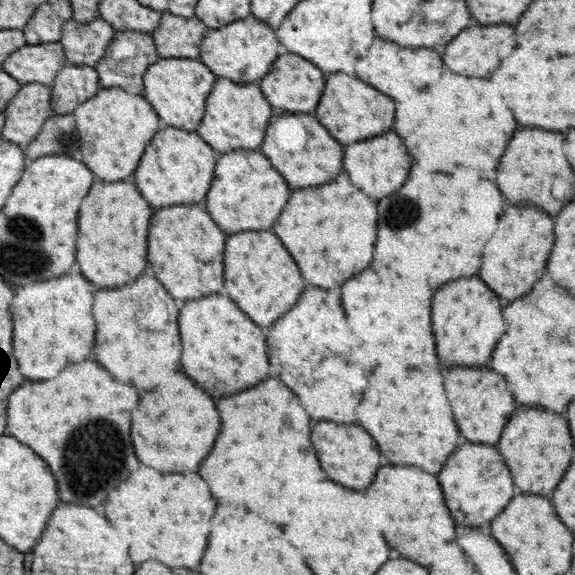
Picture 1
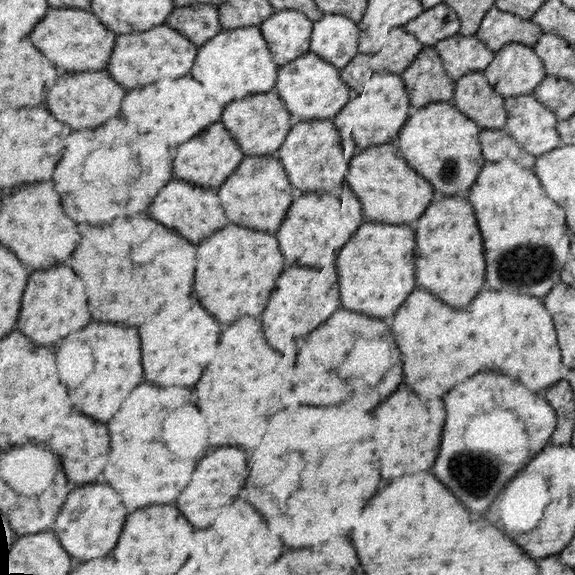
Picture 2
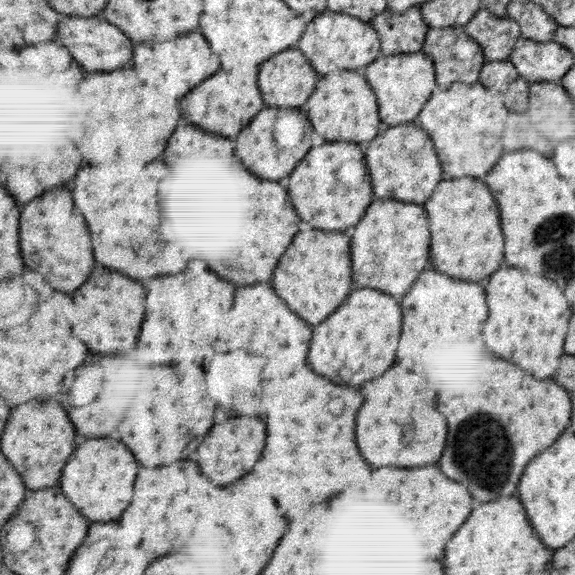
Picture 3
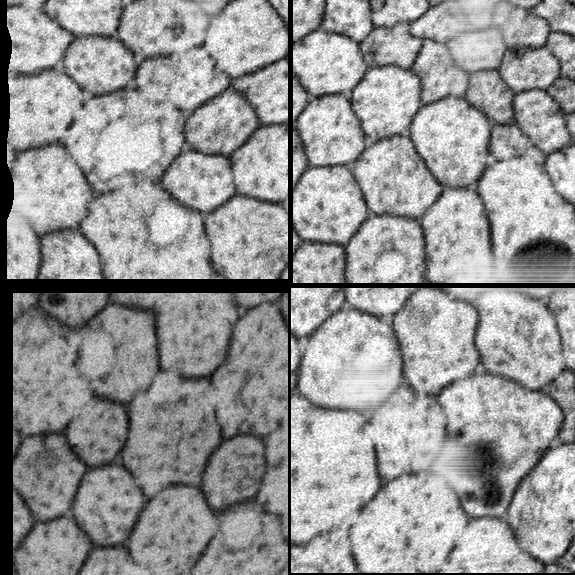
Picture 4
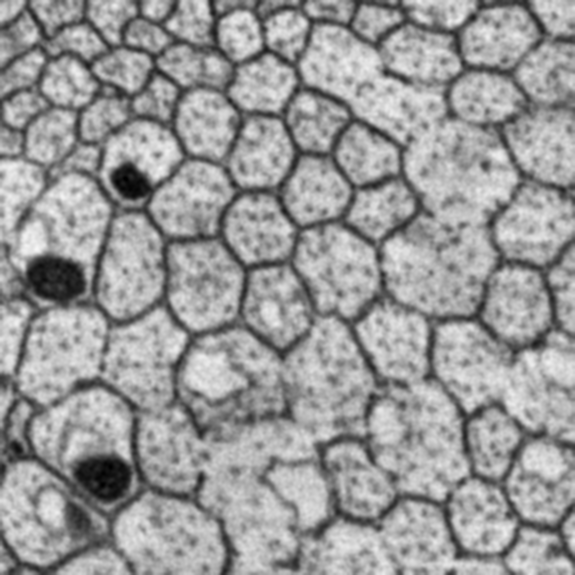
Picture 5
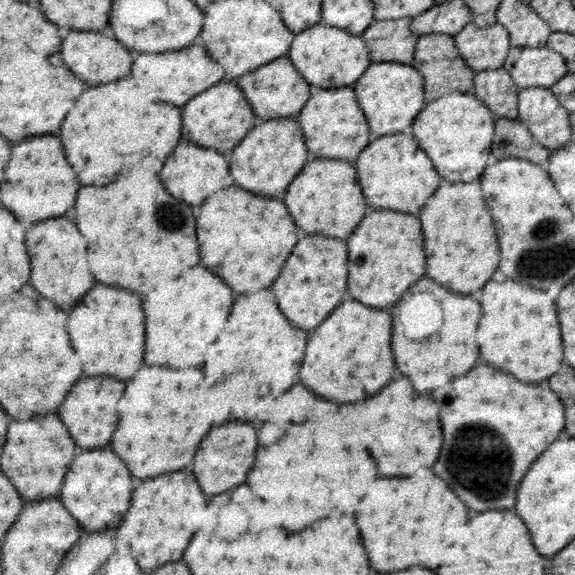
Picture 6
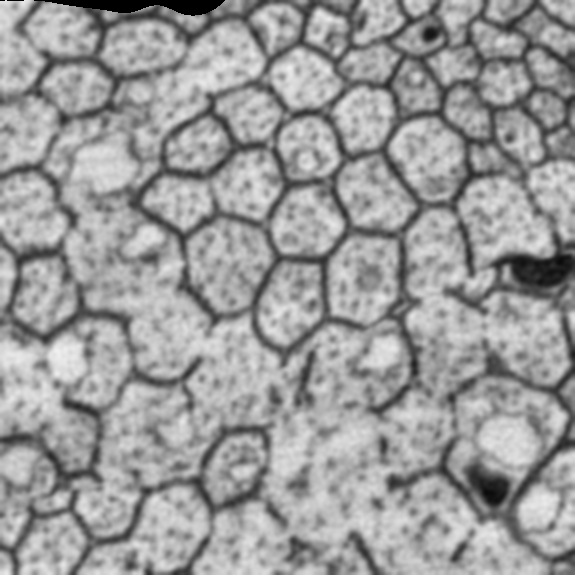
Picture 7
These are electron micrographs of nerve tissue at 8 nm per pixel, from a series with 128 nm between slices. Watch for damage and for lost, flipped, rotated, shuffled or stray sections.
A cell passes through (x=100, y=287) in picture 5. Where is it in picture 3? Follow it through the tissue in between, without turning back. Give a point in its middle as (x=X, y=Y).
(x=468, y=243)

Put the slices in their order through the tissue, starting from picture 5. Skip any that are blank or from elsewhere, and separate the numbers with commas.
5, 2, 7, 4, 6, 1, 3

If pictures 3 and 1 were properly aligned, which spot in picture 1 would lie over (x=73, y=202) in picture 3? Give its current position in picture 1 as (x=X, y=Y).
(x=501, y=202)

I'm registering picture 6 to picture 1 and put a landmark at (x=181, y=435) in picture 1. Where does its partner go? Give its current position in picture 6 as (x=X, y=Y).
(x=393, y=435)

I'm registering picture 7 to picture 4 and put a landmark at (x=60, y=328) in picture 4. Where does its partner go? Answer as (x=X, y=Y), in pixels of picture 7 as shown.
(x=34, y=329)

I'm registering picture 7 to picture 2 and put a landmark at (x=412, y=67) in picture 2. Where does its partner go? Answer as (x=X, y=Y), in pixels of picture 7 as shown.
(x=395, y=82)

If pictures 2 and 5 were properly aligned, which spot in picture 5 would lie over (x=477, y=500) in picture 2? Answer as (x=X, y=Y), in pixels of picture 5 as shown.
(x=100, y=509)

